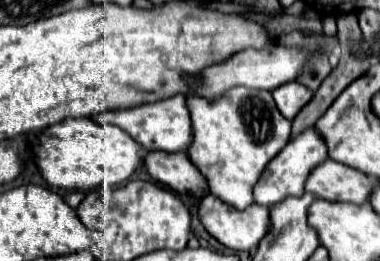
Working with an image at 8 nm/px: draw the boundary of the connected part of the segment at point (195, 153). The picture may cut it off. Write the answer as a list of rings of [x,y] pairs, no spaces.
[[[245,86],[215,98],[215,102],[187,96],[187,108],[191,110],[191,126],[195,130],[195,142],[187,150],[189,160],[209,182],[211,194],[243,210],[253,202],[253,186],[263,168],[287,144],[291,122],[279,114],[271,92],[247,90]]]

